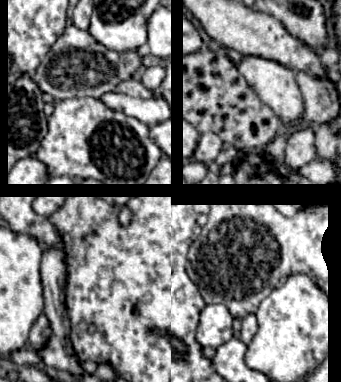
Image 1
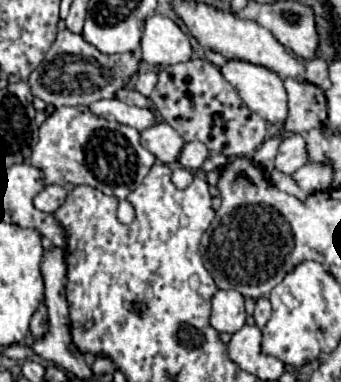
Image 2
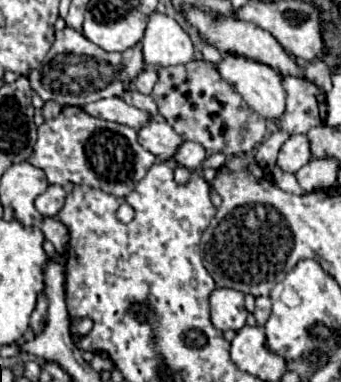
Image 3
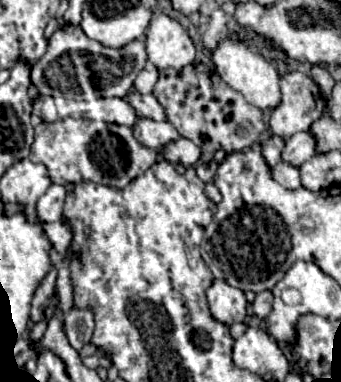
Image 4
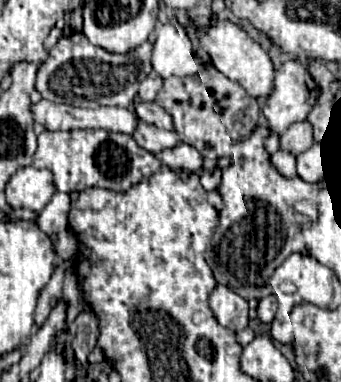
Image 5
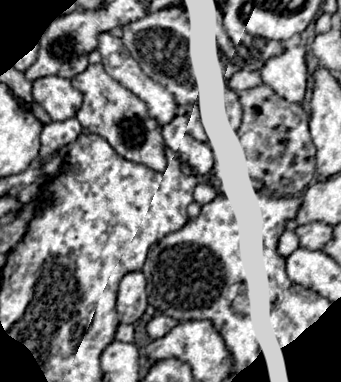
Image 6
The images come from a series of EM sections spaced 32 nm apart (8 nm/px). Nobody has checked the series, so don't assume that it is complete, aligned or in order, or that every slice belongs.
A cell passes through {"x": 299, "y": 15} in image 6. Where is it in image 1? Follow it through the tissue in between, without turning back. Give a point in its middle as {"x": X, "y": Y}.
{"x": 124, "y": 2}

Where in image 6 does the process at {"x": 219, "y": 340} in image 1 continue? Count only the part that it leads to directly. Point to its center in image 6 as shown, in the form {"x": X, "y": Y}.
{"x": 131, "y": 297}

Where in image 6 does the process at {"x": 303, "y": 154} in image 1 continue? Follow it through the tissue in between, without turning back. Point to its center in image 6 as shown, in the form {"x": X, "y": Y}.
{"x": 316, "y": 236}

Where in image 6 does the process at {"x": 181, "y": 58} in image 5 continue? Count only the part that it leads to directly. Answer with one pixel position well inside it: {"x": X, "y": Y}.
{"x": 286, "y": 75}

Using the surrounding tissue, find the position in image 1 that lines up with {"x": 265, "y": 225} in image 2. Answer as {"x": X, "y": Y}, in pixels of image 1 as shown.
{"x": 252, "y": 238}

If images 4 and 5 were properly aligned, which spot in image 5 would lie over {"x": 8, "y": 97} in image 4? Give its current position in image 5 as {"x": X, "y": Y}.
{"x": 12, "y": 105}

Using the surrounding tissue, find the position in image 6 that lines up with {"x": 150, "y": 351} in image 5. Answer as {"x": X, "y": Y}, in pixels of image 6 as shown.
{"x": 37, "y": 298}

